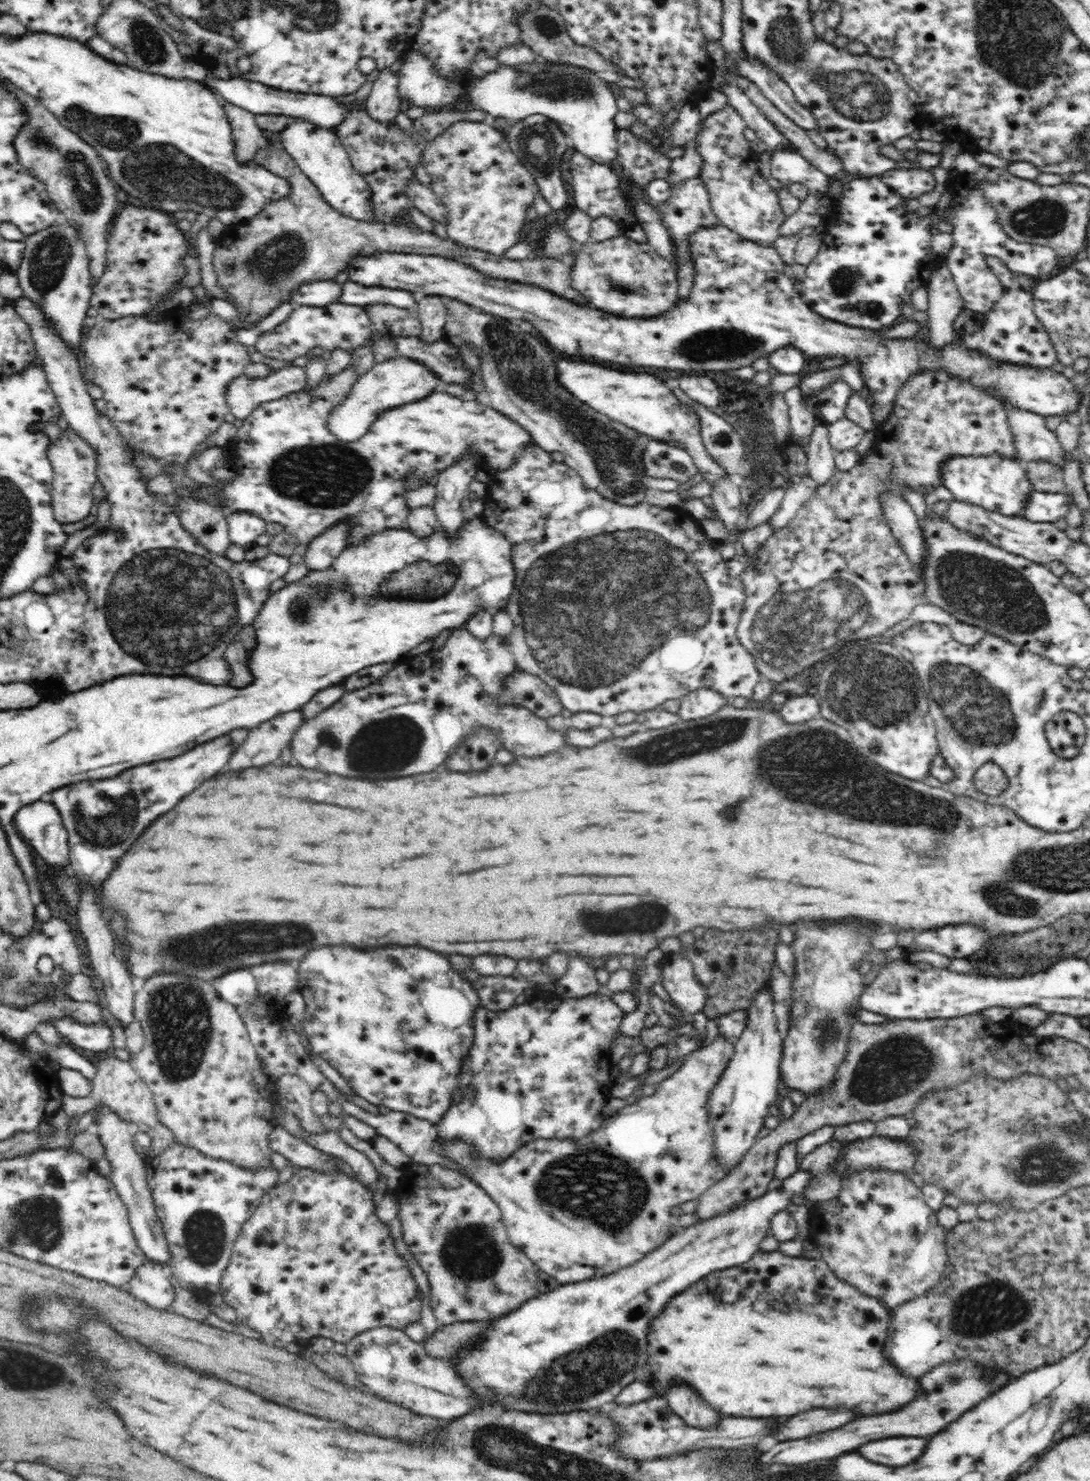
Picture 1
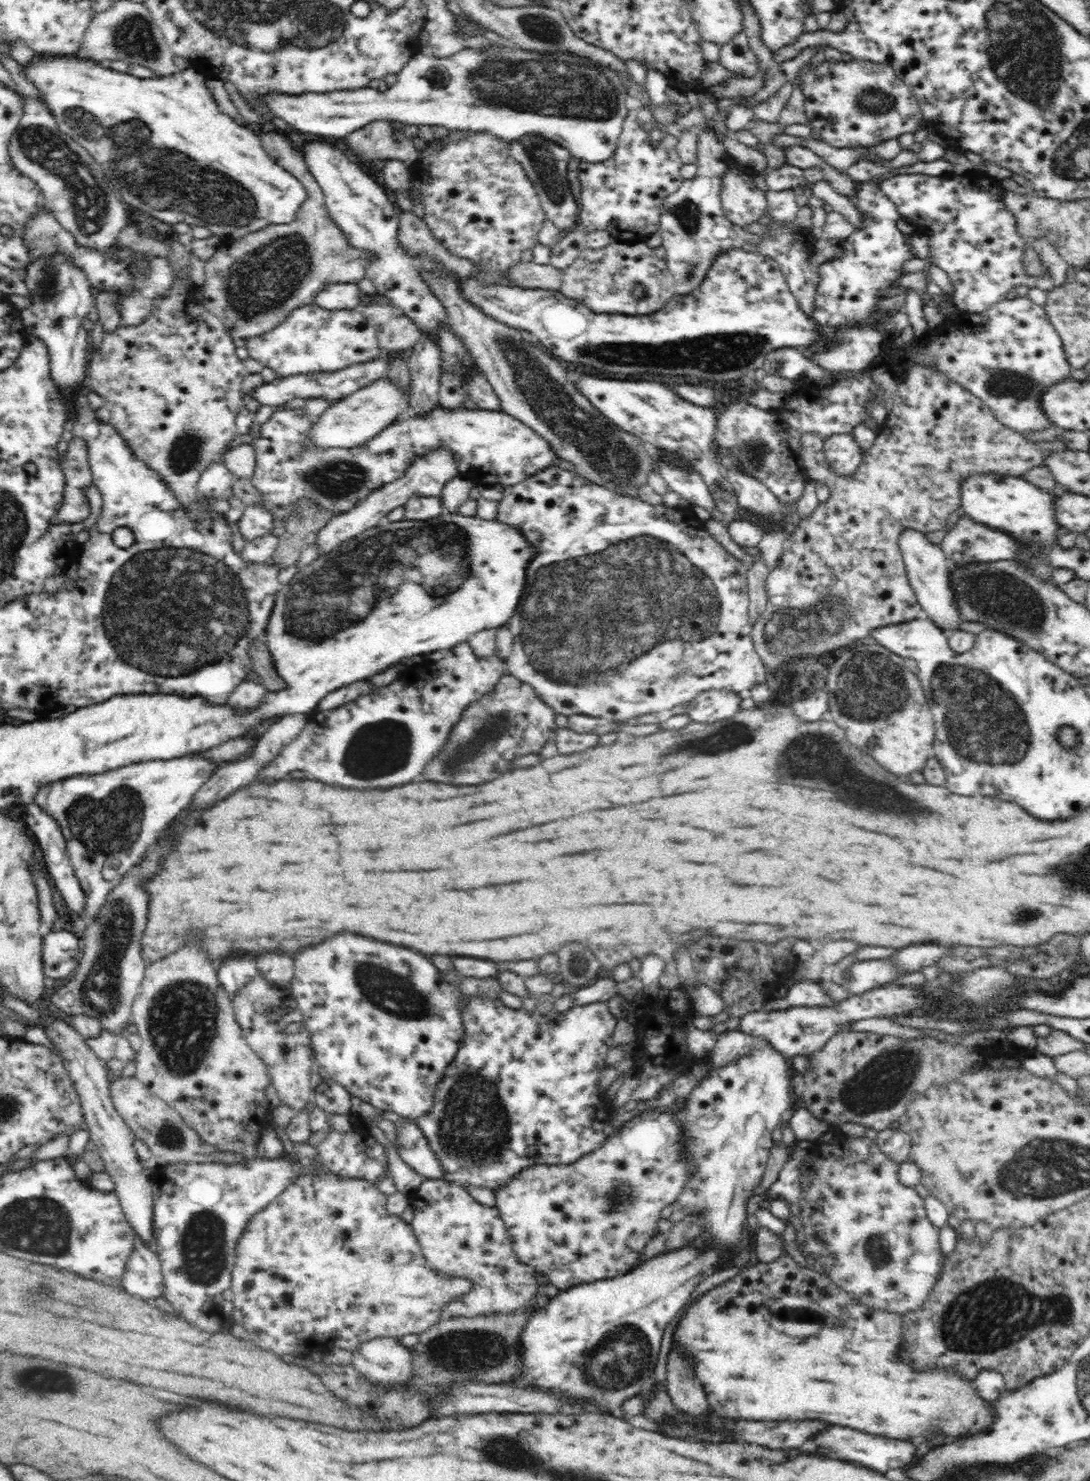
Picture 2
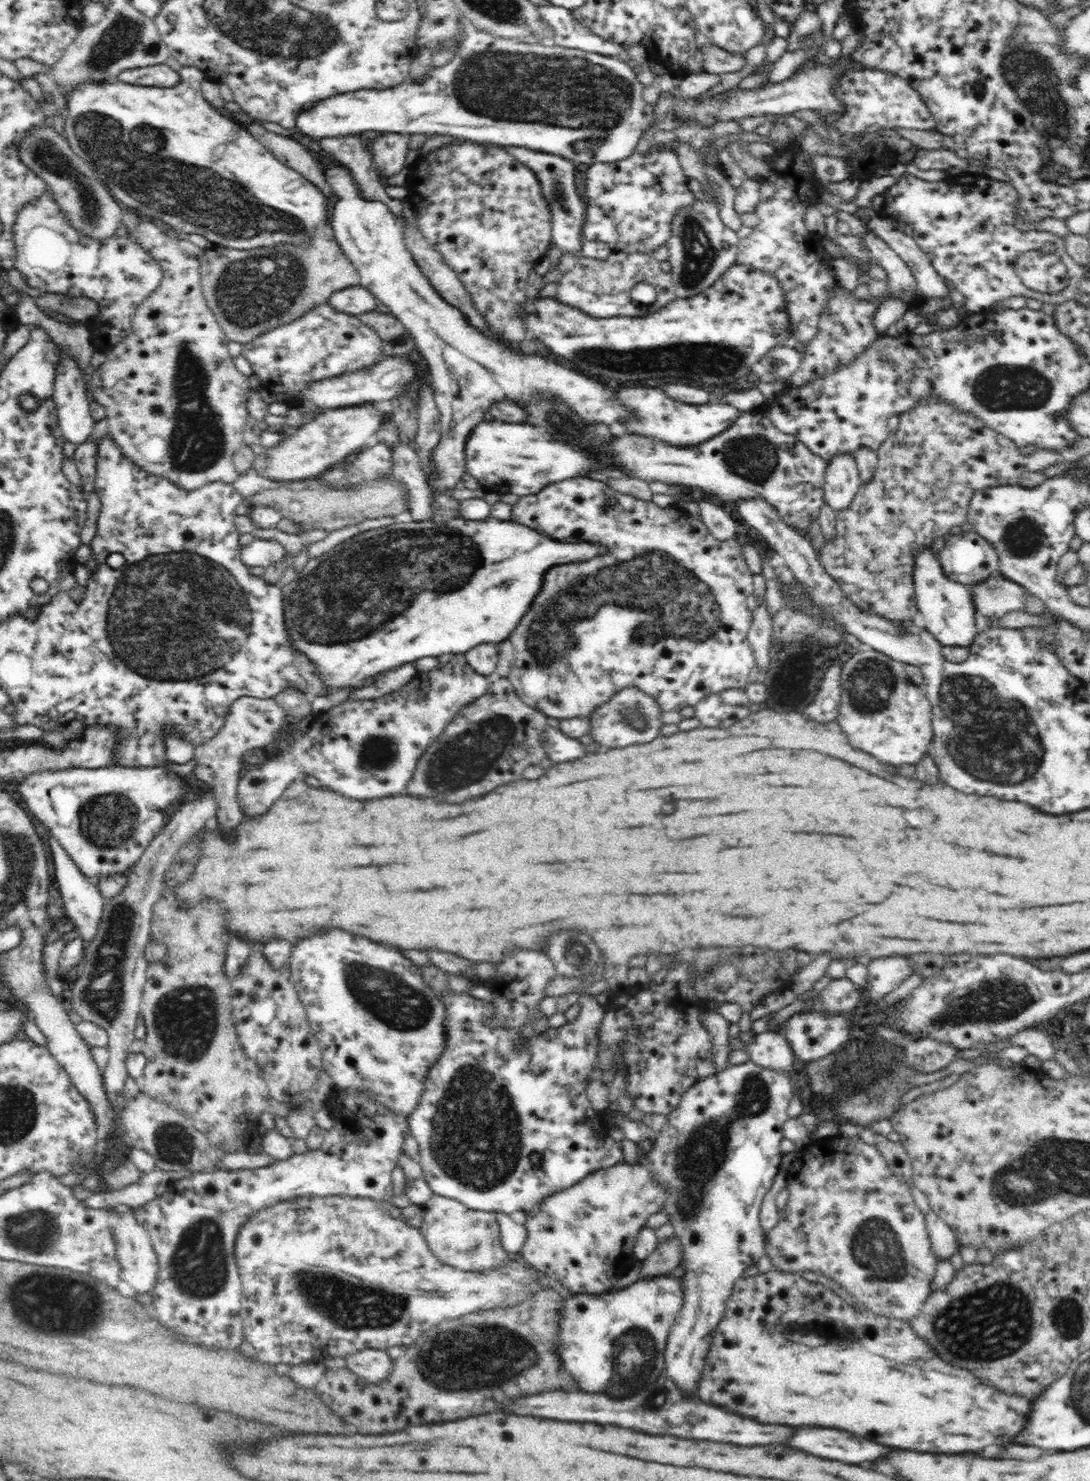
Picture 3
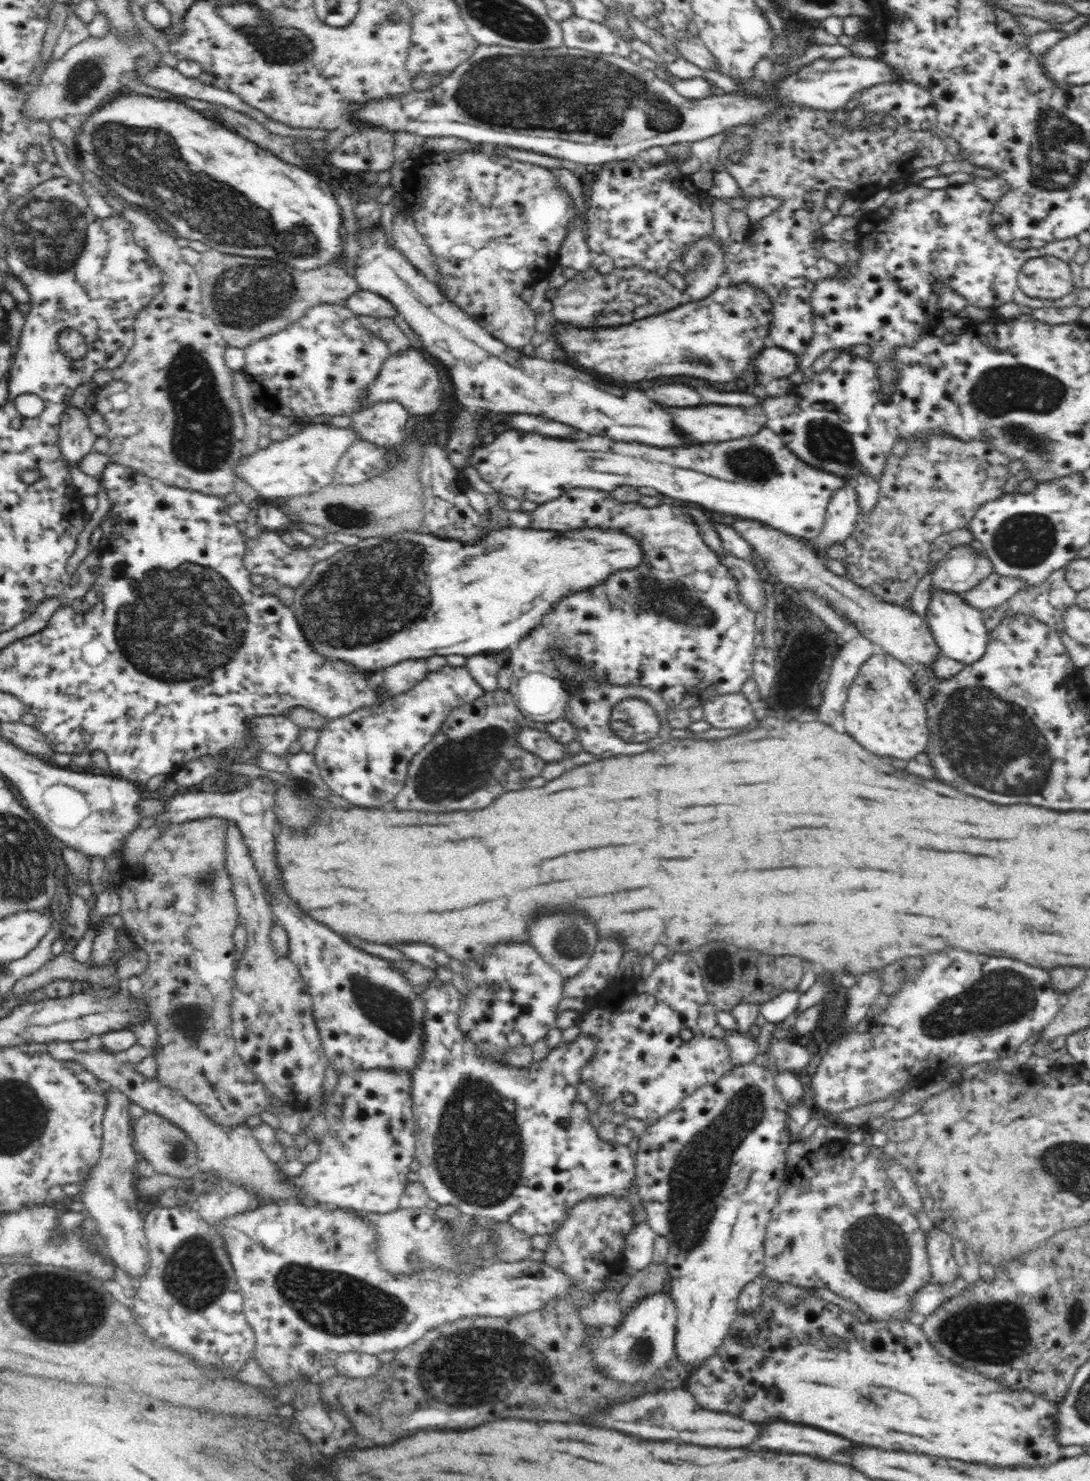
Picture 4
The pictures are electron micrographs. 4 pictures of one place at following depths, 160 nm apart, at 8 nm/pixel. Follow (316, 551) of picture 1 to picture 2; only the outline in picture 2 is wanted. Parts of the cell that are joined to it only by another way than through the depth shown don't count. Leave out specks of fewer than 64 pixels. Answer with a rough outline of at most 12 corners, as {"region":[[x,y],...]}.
{"region":[[450,449],[418,457],[317,532],[332,552],[410,497],[440,497],[461,474]]}

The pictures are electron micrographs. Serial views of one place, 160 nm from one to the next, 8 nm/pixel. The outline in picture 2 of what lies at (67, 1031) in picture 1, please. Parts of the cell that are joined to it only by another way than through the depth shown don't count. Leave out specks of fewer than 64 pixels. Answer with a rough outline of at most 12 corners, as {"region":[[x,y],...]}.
{"region":[[100,1030],[96,1038],[84,1038],[98,1059],[135,1060],[126,1035]]}

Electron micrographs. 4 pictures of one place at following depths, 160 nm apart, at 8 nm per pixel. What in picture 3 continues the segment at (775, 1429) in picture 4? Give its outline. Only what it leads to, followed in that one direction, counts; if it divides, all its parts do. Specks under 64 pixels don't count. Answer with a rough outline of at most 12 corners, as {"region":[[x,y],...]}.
{"region":[[796,1430],[788,1444],[848,1464],[890,1452],[844,1430]]}

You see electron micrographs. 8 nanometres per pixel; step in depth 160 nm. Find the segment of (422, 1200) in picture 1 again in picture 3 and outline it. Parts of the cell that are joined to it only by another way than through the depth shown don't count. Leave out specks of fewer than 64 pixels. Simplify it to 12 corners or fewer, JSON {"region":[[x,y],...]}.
{"region":[[434,1194],[421,1233],[444,1264],[487,1271],[513,1258],[496,1213]]}

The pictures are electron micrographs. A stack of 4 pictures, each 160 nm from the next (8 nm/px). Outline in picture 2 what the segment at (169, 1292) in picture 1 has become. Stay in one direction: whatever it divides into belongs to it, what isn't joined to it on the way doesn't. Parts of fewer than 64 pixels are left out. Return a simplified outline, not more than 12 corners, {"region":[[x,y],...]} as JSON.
{"region":[[138,1240],[120,1288],[150,1302],[163,1296],[161,1262]]}

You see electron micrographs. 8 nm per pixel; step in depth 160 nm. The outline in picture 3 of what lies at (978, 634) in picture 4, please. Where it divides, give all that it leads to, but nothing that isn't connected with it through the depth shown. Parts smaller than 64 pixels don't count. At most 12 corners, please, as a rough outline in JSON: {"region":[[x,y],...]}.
{"region":[[931,547],[914,556],[925,628],[942,647],[975,644],[973,594]]}

